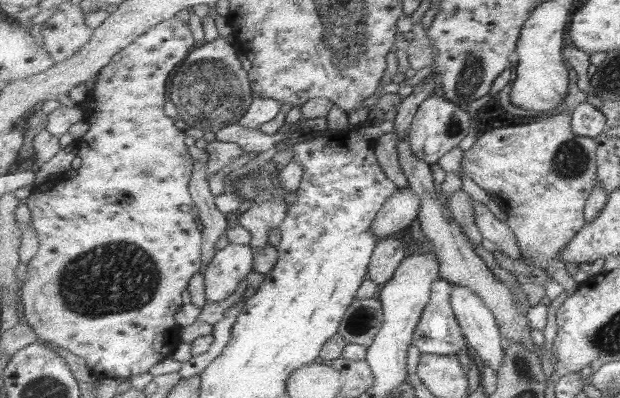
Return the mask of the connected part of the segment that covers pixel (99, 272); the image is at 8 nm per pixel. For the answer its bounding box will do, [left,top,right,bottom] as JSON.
[21,18,204,379]

